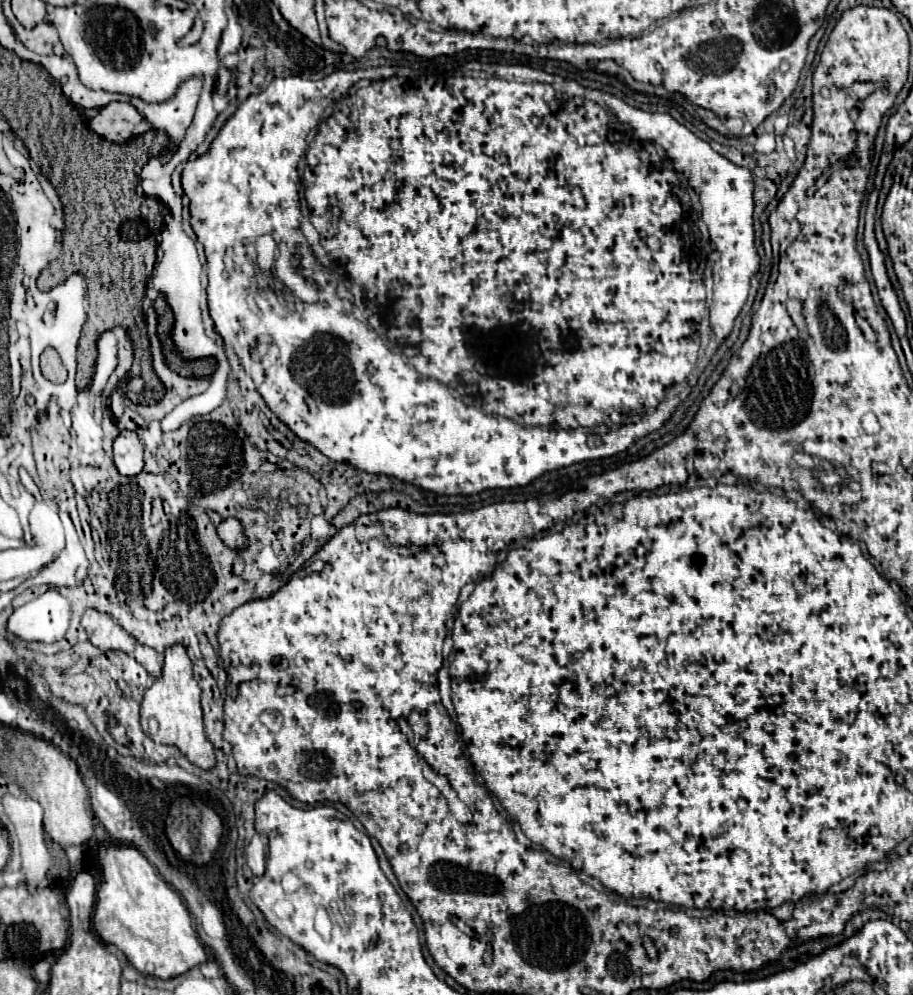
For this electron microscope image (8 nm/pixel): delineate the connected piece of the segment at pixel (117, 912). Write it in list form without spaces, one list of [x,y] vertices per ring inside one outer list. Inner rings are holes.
[[[102,843],[98,859],[102,865],[102,883],[98,889],[98,903],[94,911],[94,929],[102,937],[102,941],[116,945],[136,971],[160,979],[182,975],[188,969],[206,961],[204,947],[198,939],[198,933],[192,929],[190,913],[180,895],[158,875],[158,871],[146,861],[146,857],[138,849],[130,845]]]

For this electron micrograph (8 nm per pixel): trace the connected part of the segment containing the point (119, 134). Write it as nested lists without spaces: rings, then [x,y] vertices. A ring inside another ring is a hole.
[[[108,103],[104,107],[98,109],[96,115],[88,117],[86,125],[94,131],[94,133],[102,133],[106,141],[112,141],[112,143],[124,143],[128,139],[132,139],[132,127],[136,123],[142,121],[142,115],[130,105],[130,103]]]

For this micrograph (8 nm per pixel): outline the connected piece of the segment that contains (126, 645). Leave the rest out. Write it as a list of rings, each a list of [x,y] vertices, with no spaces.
[[[88,609],[82,617],[82,627],[88,633],[88,639],[98,649],[120,649],[124,653],[142,653],[142,657],[158,657],[158,653],[150,647],[140,645],[130,637],[114,619],[106,613],[98,613],[96,609]]]

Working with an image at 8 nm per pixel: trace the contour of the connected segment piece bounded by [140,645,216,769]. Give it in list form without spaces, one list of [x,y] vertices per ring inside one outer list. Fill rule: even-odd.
[[[172,645],[164,655],[164,673],[144,693],[142,701],[142,729],[148,733],[148,719],[156,719],[158,731],[152,735],[156,743],[174,745],[178,751],[200,769],[212,769],[216,765],[214,747],[206,741],[202,709],[200,709],[200,687],[192,675],[192,663],[186,655],[184,645]]]

